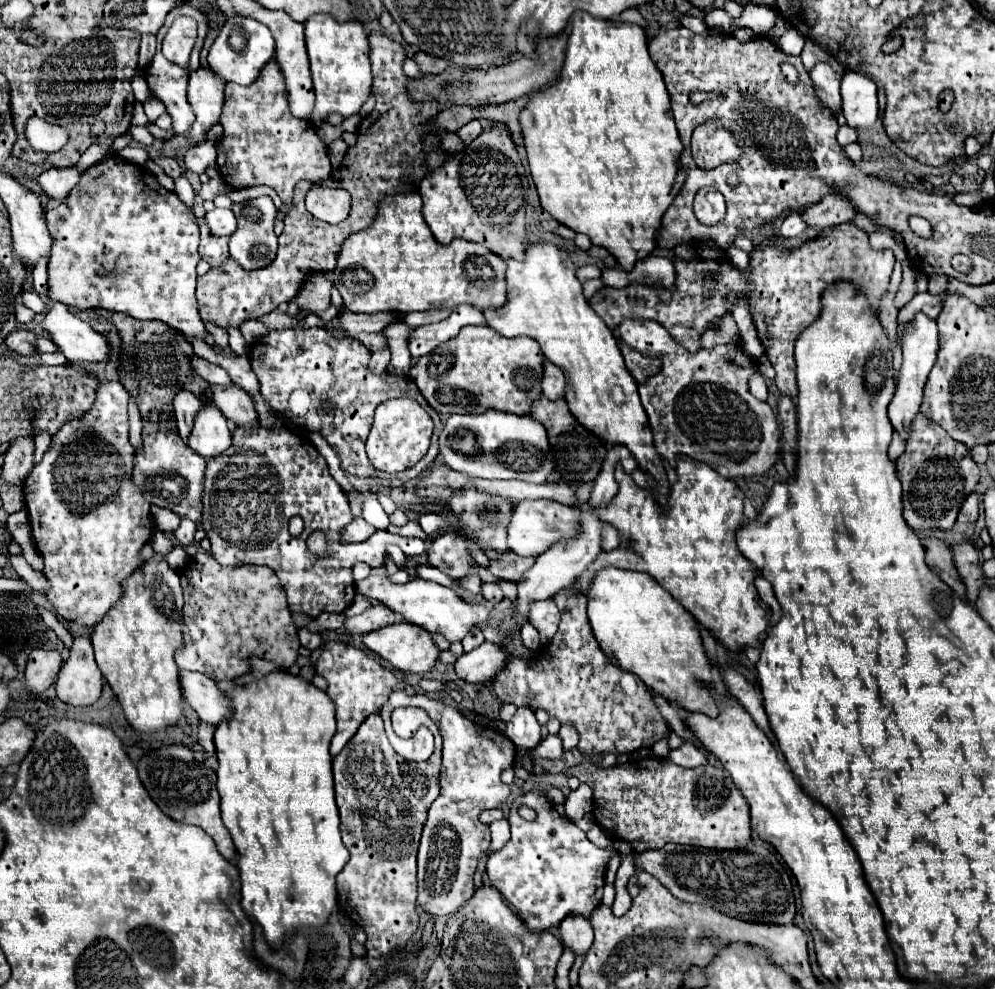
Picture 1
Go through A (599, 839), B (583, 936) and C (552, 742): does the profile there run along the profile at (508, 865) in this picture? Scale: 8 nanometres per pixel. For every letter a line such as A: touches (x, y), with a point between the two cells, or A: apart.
A: touches (595, 844)
B: touches (573, 914)
C: apart

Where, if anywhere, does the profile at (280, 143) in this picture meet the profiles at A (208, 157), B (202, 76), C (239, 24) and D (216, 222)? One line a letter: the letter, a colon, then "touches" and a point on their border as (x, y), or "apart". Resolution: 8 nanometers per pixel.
A: touches (216, 152)
B: touches (222, 103)
C: touches (255, 78)
D: apart

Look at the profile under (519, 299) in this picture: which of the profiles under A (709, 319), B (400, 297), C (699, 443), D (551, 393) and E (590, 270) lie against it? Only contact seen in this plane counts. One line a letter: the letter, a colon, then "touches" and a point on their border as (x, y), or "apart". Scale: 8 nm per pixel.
A: touches (598, 315)
B: touches (505, 290)
C: touches (614, 337)
D: touches (561, 371)
E: touches (577, 276)

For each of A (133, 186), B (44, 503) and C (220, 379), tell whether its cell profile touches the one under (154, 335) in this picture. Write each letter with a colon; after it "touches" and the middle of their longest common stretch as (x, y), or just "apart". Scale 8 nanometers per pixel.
A: touches (153, 319)
B: touches (125, 389)
C: touches (192, 364)

